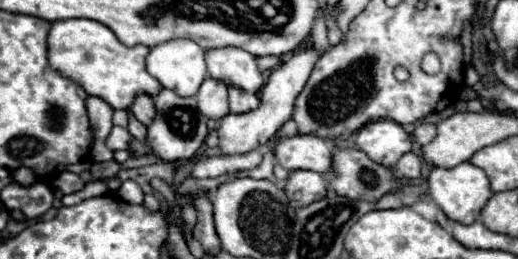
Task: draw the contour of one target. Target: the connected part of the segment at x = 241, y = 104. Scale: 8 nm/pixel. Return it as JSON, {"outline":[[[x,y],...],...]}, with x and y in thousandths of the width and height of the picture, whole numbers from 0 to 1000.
{"outline":[[[446,336],[442,344],[442,421],[446,436],[473,436],[473,429],[492,429],[500,413],[500,375],[485,367],[469,344]]]}

